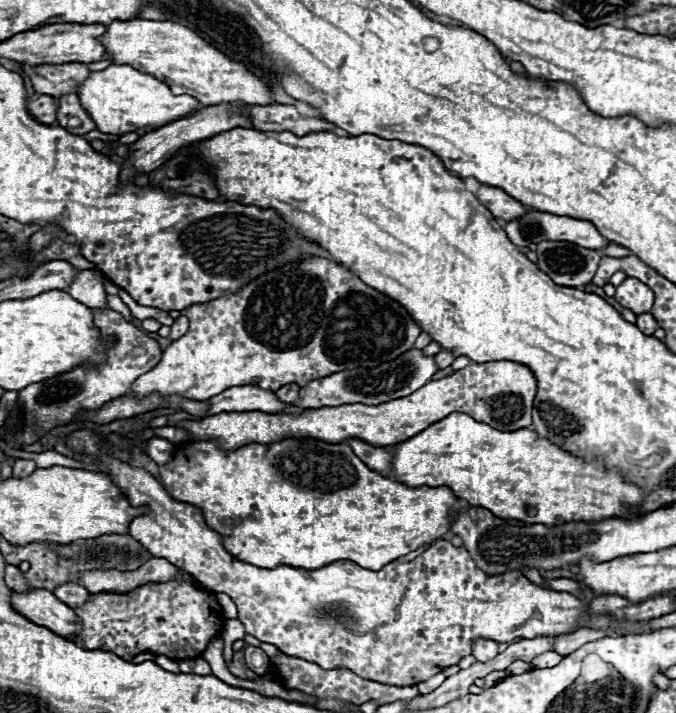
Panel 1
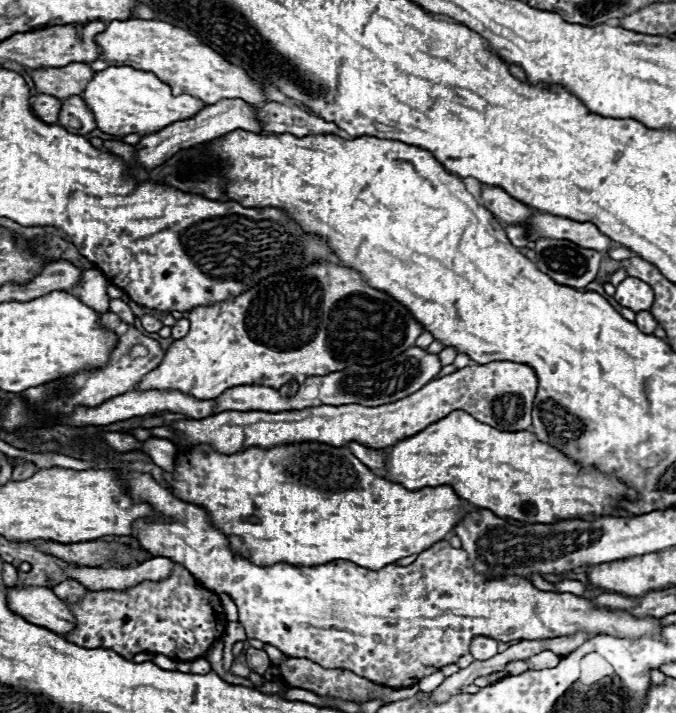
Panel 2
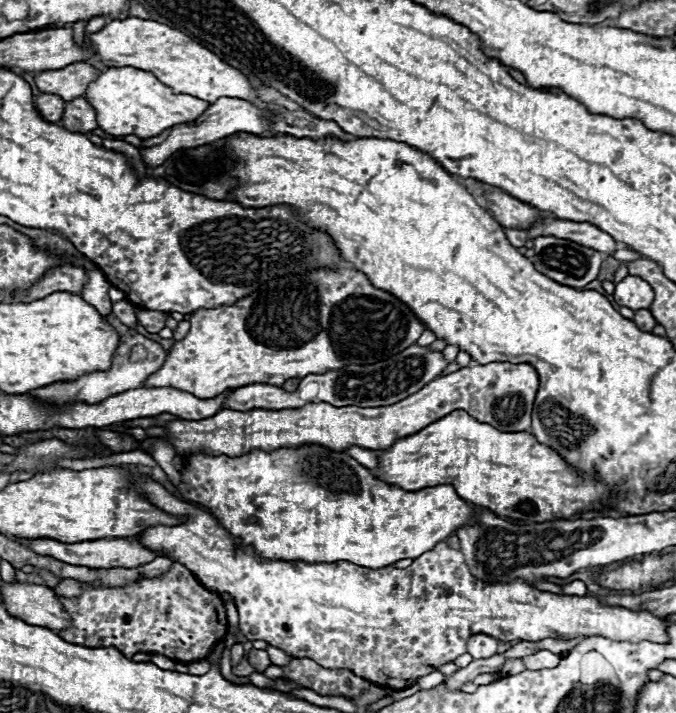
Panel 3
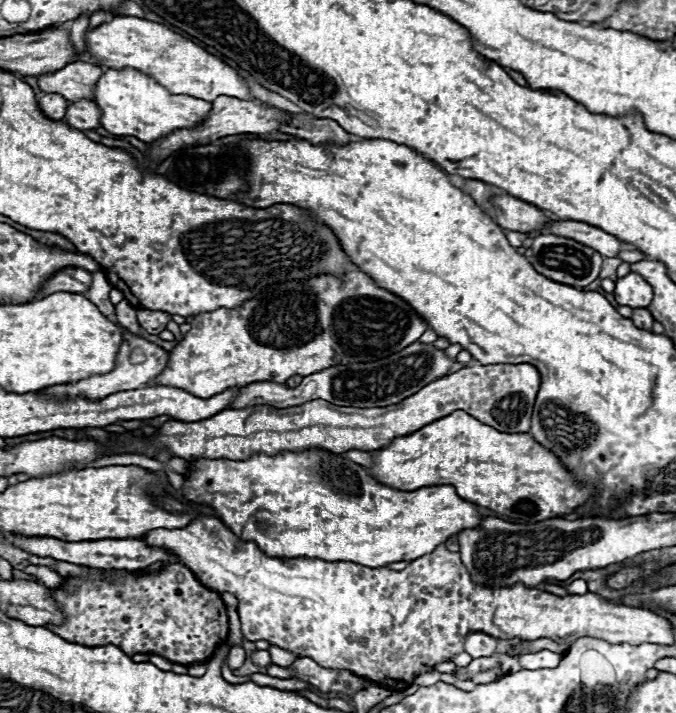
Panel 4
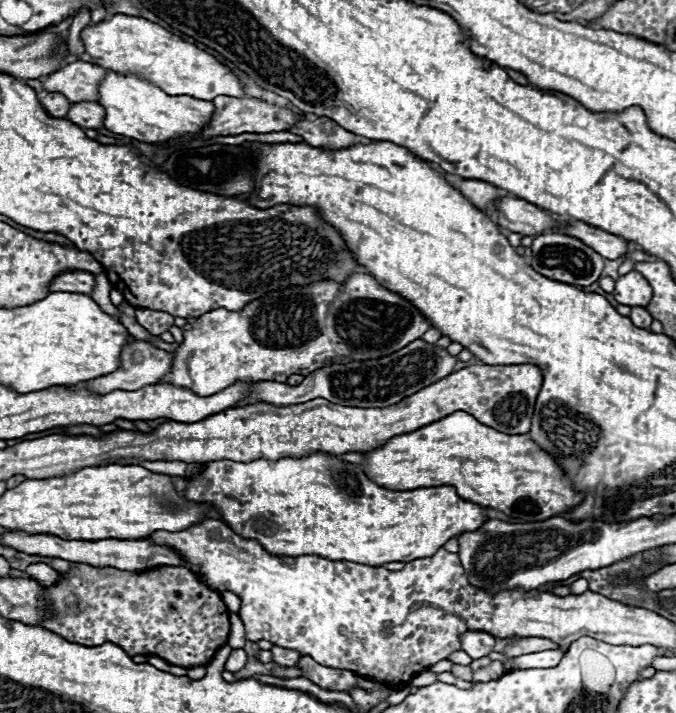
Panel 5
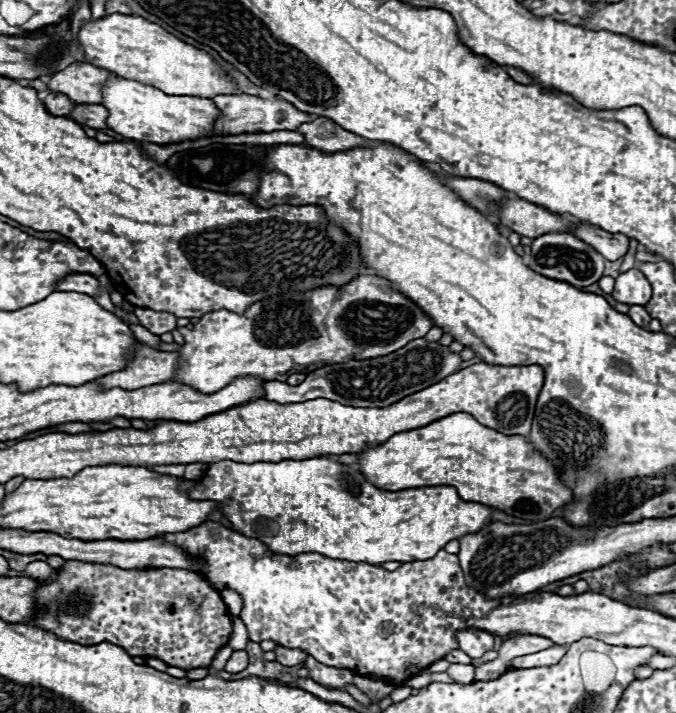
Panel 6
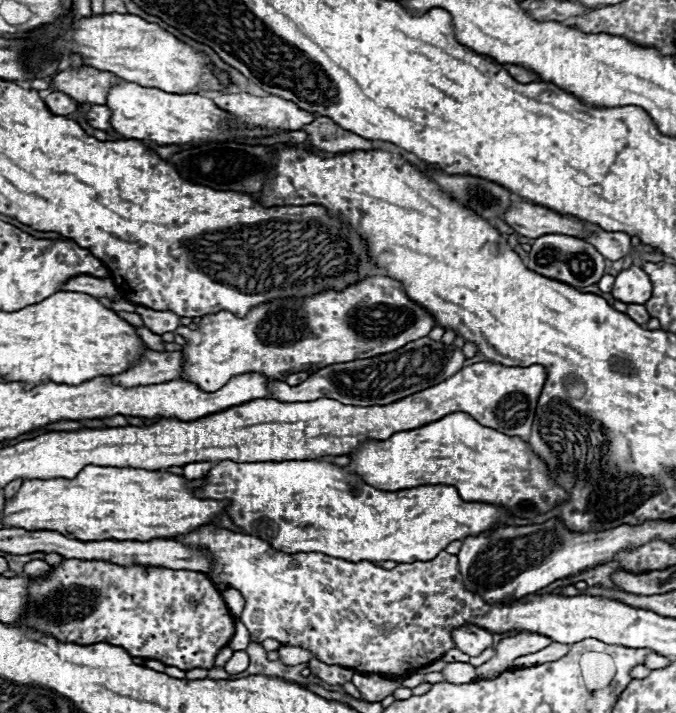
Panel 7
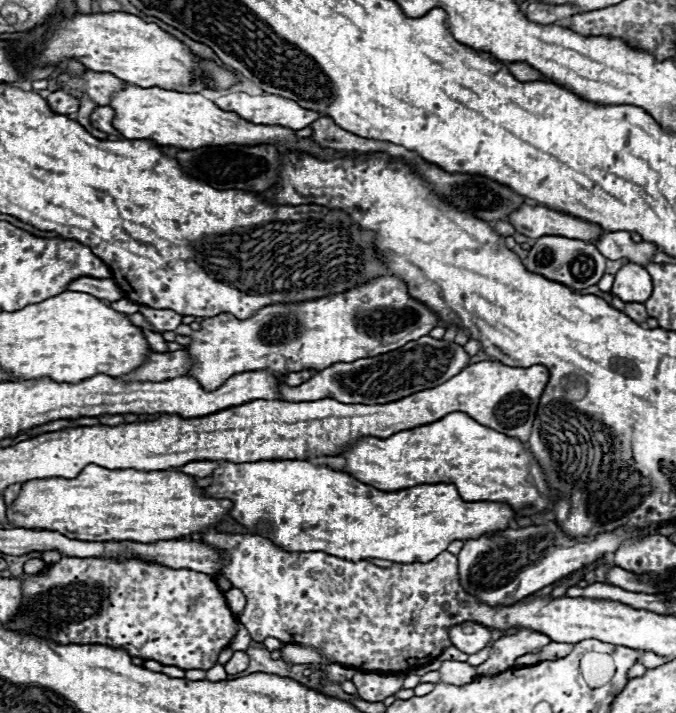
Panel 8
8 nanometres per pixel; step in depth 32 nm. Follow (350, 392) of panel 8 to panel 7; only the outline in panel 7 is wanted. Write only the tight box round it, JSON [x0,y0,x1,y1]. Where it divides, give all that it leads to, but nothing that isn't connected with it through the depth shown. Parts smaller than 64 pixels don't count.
[268,338,466,406]

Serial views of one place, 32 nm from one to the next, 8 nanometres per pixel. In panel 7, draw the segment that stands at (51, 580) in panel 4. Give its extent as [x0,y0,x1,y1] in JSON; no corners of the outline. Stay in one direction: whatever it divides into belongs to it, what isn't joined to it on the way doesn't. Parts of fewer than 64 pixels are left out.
[24,560,51,577]

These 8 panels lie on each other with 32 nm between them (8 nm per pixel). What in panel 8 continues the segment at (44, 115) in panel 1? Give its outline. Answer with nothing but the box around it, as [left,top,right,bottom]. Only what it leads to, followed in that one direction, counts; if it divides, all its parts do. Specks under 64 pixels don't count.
[46,90,80,114]

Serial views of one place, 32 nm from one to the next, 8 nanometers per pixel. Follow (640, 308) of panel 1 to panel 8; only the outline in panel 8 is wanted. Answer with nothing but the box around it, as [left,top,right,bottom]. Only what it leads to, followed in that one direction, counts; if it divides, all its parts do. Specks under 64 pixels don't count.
[612,264,652,304]

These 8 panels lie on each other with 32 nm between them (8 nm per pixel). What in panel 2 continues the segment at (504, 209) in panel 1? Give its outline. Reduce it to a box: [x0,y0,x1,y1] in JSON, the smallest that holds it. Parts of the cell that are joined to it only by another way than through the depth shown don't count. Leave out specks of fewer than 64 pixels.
[480,186,532,224]

